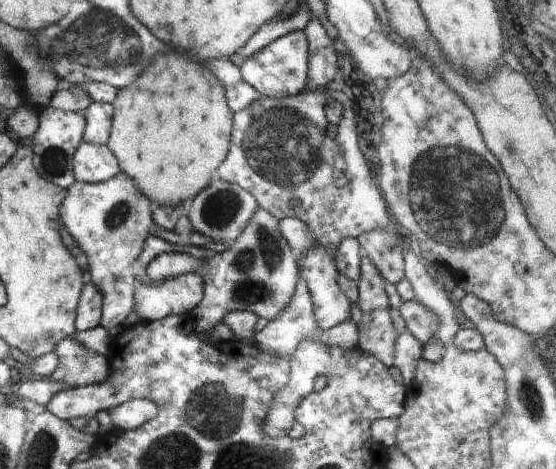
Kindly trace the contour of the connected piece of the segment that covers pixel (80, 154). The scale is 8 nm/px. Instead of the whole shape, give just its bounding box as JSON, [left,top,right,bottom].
[72,141,120,184]

